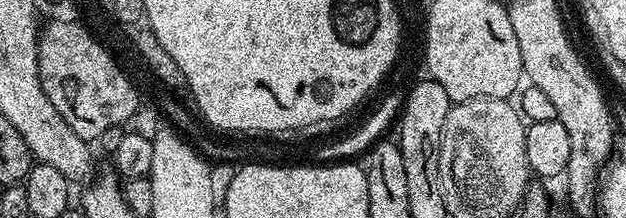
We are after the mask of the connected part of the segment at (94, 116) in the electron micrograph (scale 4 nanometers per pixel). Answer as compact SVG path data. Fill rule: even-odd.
M55 19L47 28L44 26L38 32L38 42L41 86L50 104L61 113L78 137L86 141L98 141L105 129L123 127L126 119L134 117L139 107L139 95L131 84L132 76L119 66L119 61L110 50L107 52L89 32L81 31L79 24L70 23L67 19Z

